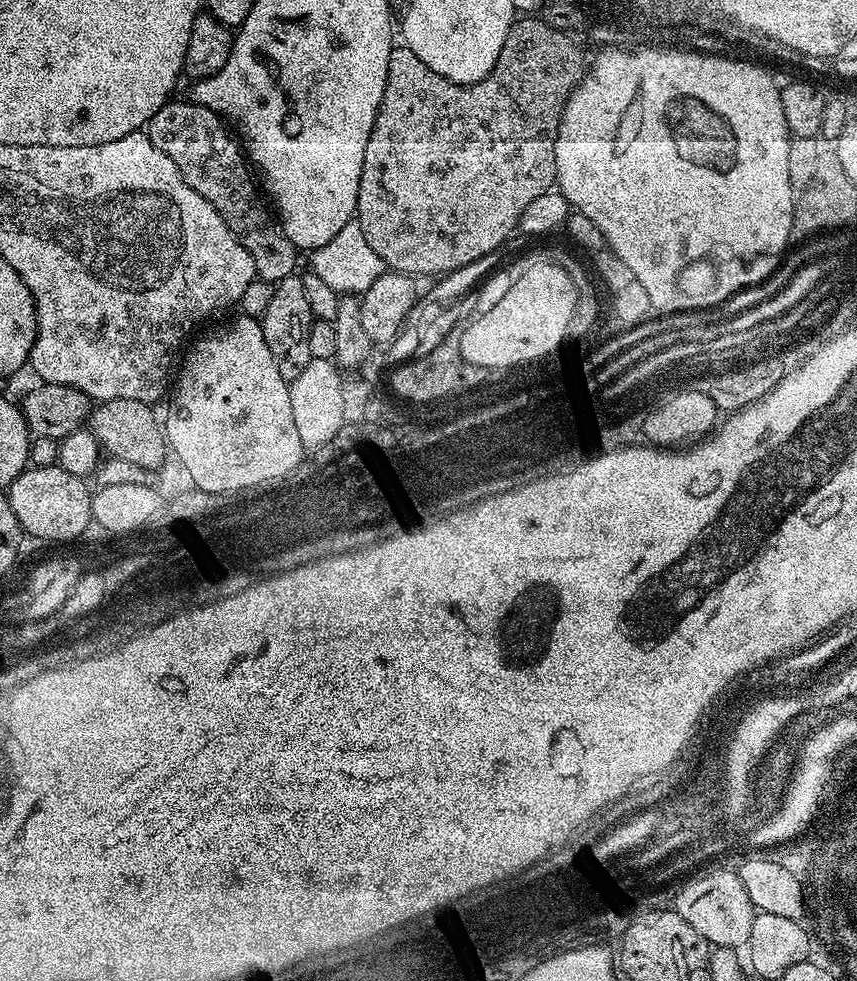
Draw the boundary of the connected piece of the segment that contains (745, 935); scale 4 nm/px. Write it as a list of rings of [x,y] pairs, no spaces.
[[[720,868],[717,872],[708,871],[701,871],[699,874],[688,878],[693,878],[693,880],[686,881],[677,890],[674,910],[682,918],[686,918],[686,922],[690,922],[690,926],[694,926],[694,930],[698,930],[698,934],[702,934],[702,938],[708,941],[709,945],[718,948],[739,949],[741,946],[747,945],[750,938],[750,926],[754,923],[758,909],[750,902],[750,894],[746,894],[746,886],[742,886],[739,871],[732,869],[731,872],[728,868]]]

